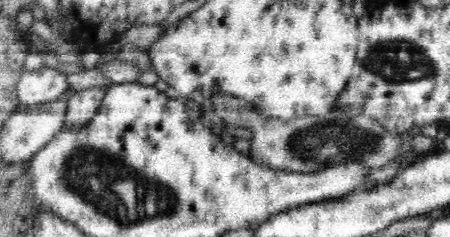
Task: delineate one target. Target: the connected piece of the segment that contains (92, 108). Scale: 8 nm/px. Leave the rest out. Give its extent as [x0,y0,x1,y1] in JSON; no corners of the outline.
[64,88,106,128]

